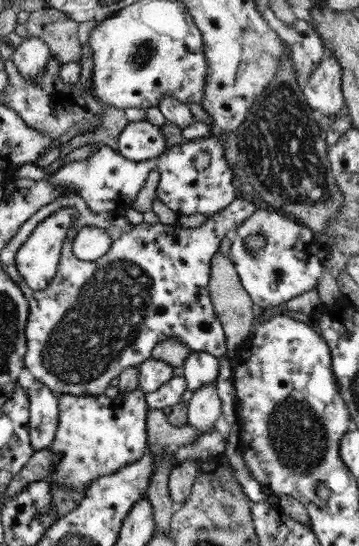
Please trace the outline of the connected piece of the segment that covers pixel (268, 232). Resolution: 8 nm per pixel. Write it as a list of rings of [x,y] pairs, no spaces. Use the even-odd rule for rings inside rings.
[[[259,209],[231,235],[230,258],[239,274],[242,287],[251,296],[256,306],[268,308],[286,303],[287,300],[310,290],[317,290],[318,278],[322,274],[322,263],[316,255],[320,249],[316,235],[304,224],[288,219],[275,211]],[[262,233],[267,243],[251,254],[245,247],[245,238]]]

